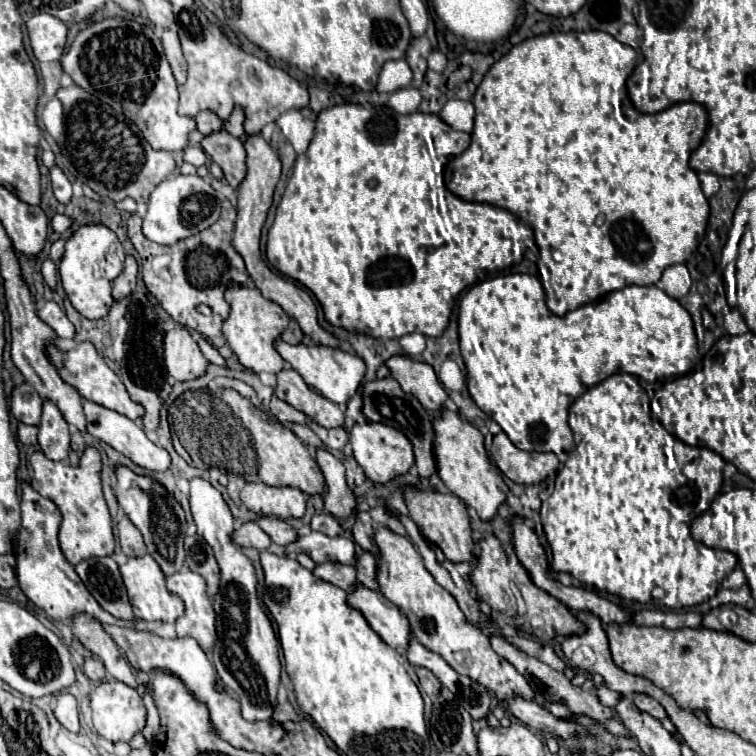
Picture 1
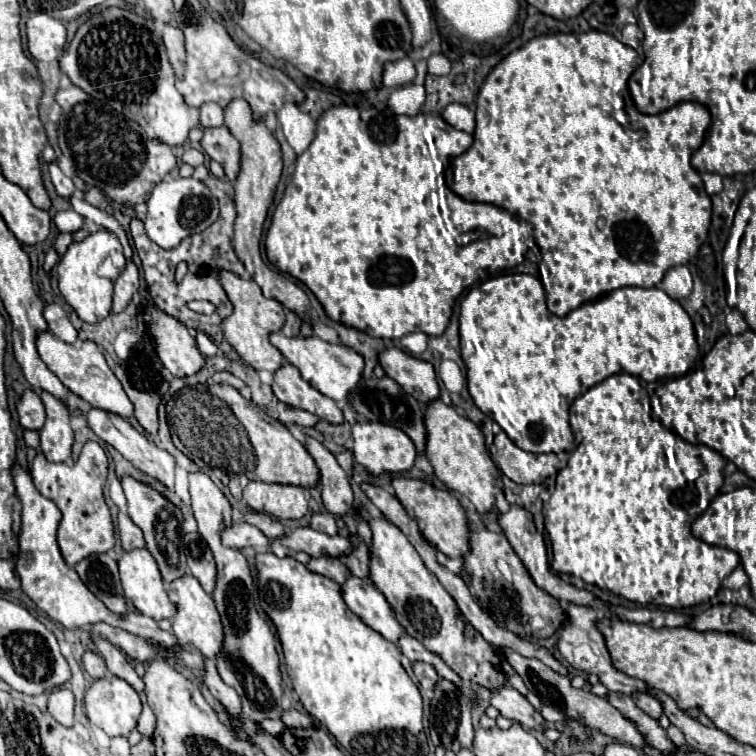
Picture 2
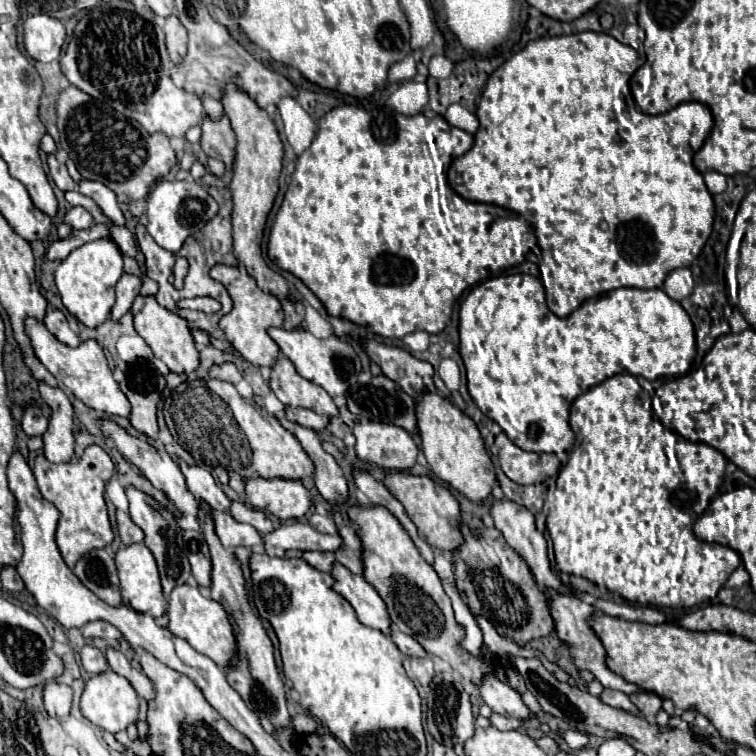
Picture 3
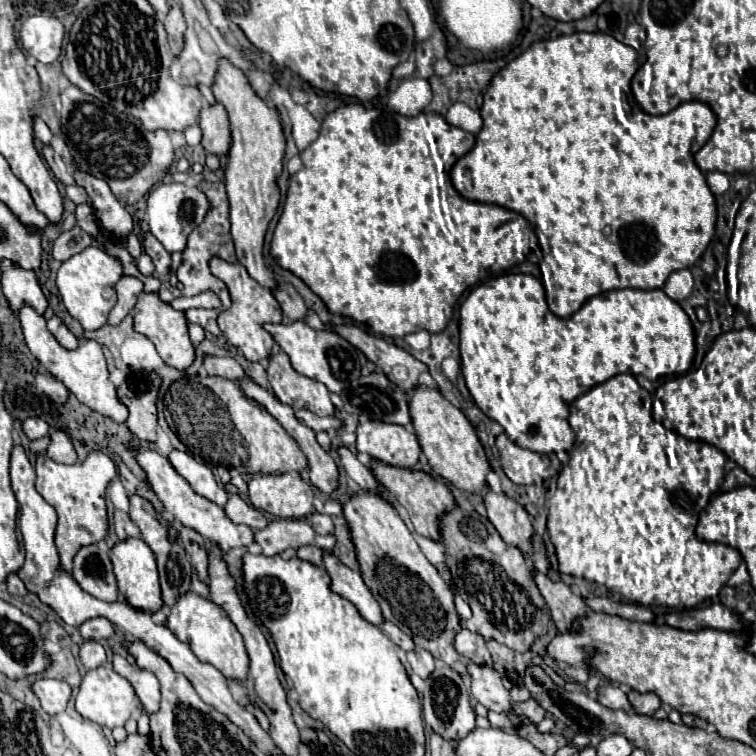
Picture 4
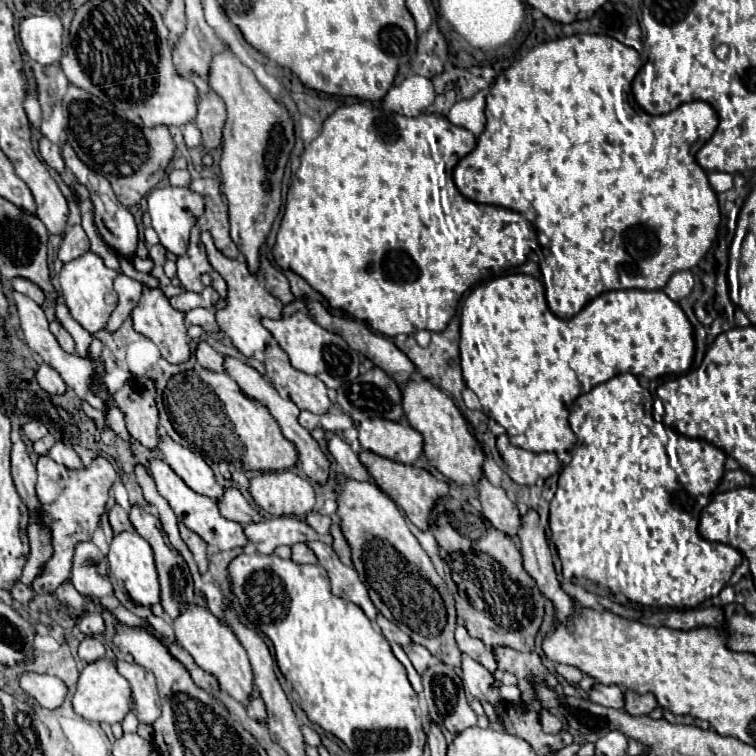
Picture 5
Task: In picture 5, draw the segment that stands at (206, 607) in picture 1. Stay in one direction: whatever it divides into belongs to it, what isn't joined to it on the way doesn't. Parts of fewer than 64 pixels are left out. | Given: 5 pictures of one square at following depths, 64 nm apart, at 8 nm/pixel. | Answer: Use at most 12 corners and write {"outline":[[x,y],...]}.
{"outline":[[184,604],[178,644],[246,706],[252,668],[244,646],[206,606]]}

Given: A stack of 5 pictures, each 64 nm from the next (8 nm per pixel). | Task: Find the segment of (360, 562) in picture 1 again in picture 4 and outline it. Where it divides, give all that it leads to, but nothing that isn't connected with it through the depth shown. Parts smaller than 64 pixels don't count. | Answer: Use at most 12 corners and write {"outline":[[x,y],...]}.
{"outline":[[334,518],[338,544],[332,550],[342,564],[358,570],[356,548],[346,520]]}

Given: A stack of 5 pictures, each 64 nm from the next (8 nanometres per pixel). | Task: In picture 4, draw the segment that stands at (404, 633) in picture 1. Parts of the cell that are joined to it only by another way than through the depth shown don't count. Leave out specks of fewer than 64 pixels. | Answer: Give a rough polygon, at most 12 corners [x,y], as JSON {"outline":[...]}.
{"outline":[[332,552],[324,566],[332,592],[350,600],[374,626],[384,622],[380,604],[360,572],[350,570]]}

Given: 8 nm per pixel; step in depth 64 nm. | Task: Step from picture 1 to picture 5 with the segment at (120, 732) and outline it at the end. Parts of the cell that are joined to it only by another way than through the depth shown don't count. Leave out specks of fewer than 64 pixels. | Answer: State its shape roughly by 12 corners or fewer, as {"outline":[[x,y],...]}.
{"outline":[[114,662],[86,664],[74,712],[118,724],[132,692]]}

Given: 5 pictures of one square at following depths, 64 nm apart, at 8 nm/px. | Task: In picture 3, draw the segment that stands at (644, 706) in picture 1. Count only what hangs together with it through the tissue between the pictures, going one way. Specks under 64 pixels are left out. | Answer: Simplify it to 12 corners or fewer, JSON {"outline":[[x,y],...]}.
{"outline":[[652,692],[630,694],[648,722],[662,706],[662,700]]}

